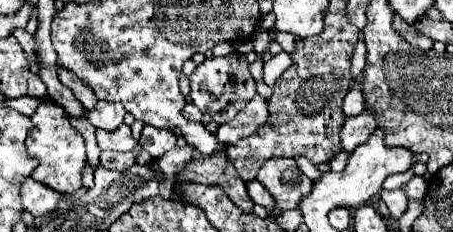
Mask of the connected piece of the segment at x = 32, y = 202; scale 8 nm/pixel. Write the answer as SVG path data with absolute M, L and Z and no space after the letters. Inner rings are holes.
M25 179L23 187L21 187L21 203L23 209L37 215L47 215L51 211L55 211L55 207L59 207L59 201L65 195L61 195L59 191L53 191L51 187L45 187L43 183L35 181L35 179Z

